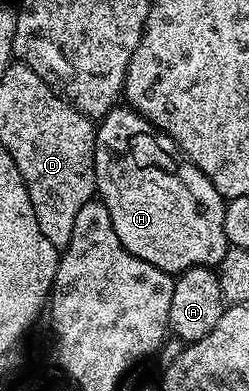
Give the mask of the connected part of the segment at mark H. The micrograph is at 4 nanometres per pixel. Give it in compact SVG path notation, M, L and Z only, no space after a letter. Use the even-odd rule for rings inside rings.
M115 106L107 115L100 117L96 125L96 136L94 138L94 182L96 184L96 195L101 203L107 206L107 214L111 214L111 226L115 226L115 234L119 234L119 242L132 256L143 258L143 262L151 262L159 270L170 274L180 274L188 268L213 268L220 265L225 257L225 252L231 247L227 234L225 233L225 205L226 197L215 190L215 186L203 174L203 170L196 168L187 157L179 150L179 146L170 136L160 132L150 120L145 120L137 112L128 106Z

